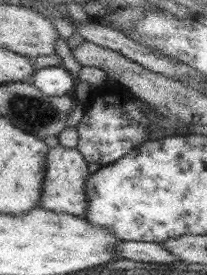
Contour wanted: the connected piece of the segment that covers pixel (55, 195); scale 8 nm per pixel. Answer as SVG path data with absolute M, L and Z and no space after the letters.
M58 145L50 148L45 163L45 175L41 184L39 206L46 210L85 218L87 207L85 182L91 173L86 159L78 152L78 149Z

